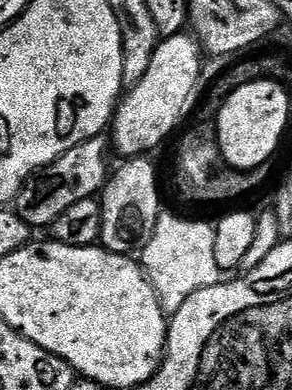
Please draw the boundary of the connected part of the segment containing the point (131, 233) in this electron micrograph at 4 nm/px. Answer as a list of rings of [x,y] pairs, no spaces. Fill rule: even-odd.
[[[147,156],[129,157],[120,170],[113,172],[99,194],[102,207],[102,231],[99,244],[112,253],[132,255],[147,243],[155,229],[162,206],[160,185],[156,182],[156,165]]]

